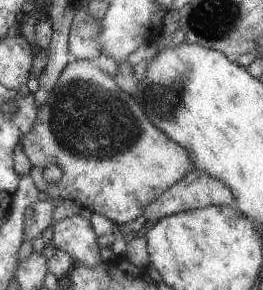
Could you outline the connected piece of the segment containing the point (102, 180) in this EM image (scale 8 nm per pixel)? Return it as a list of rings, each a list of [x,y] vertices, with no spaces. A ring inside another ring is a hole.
[[[69,60],[56,79],[51,95],[38,109],[34,125],[21,138],[22,151],[30,163],[28,174],[40,196],[50,200],[69,199],[119,227],[139,217],[147,204],[195,168],[187,151],[149,123],[132,96],[121,91],[114,79],[90,60]],[[51,164],[56,164],[61,171],[55,183],[45,182],[41,174],[43,168]]]

